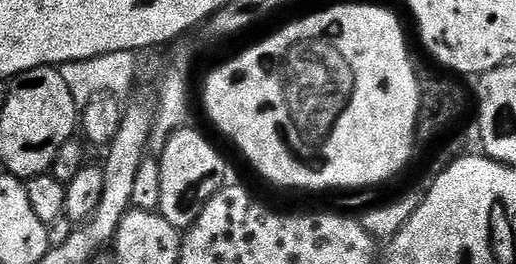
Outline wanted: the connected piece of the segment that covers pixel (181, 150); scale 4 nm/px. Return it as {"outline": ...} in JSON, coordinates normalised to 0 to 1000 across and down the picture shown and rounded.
{"outline":[[[353,481],[326,508],[320,557],[308,576],[312,659],[308,663],[308,769],[312,822],[347,875],[382,841],[393,784],[440,697],[436,610],[428,580],[390,504],[368,481]]]}

